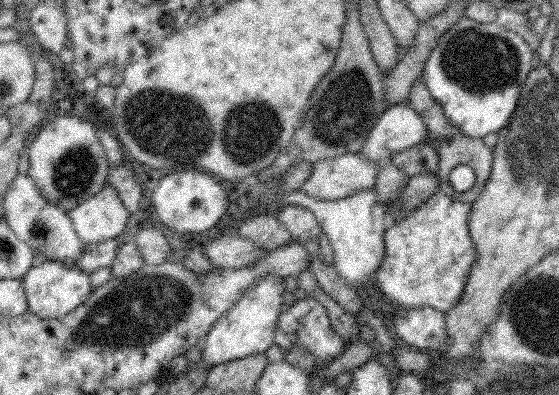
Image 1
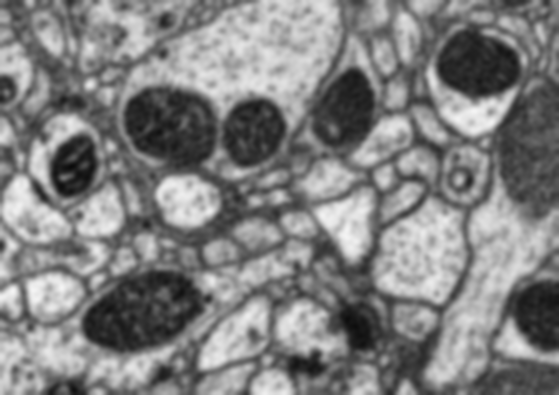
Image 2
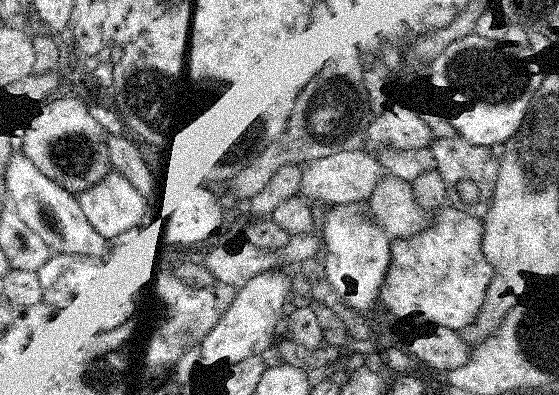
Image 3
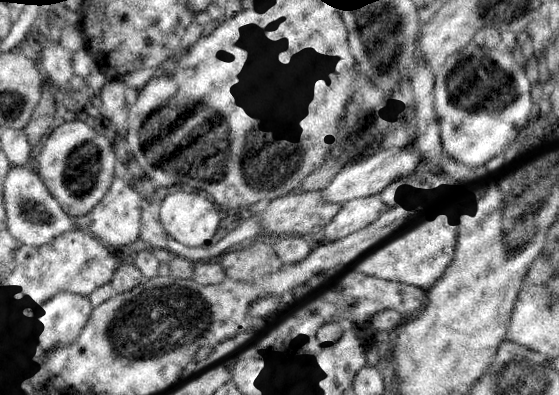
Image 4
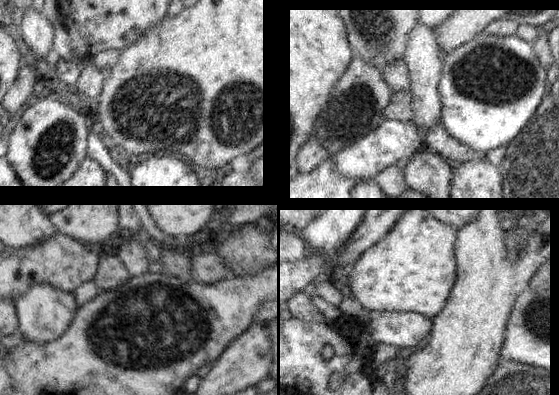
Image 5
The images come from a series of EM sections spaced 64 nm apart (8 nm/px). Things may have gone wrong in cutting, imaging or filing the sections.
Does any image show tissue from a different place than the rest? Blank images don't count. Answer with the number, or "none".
none

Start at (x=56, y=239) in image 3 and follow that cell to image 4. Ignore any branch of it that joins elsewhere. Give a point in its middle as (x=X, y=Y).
(x=32, y=216)

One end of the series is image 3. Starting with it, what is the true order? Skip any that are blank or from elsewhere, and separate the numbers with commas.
3, 1, 2, 5, 4

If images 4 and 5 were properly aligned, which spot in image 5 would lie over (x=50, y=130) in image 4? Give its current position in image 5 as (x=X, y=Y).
(x=24, y=110)

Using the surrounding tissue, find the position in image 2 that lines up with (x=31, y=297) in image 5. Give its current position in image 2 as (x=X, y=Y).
(x=41, y=289)

